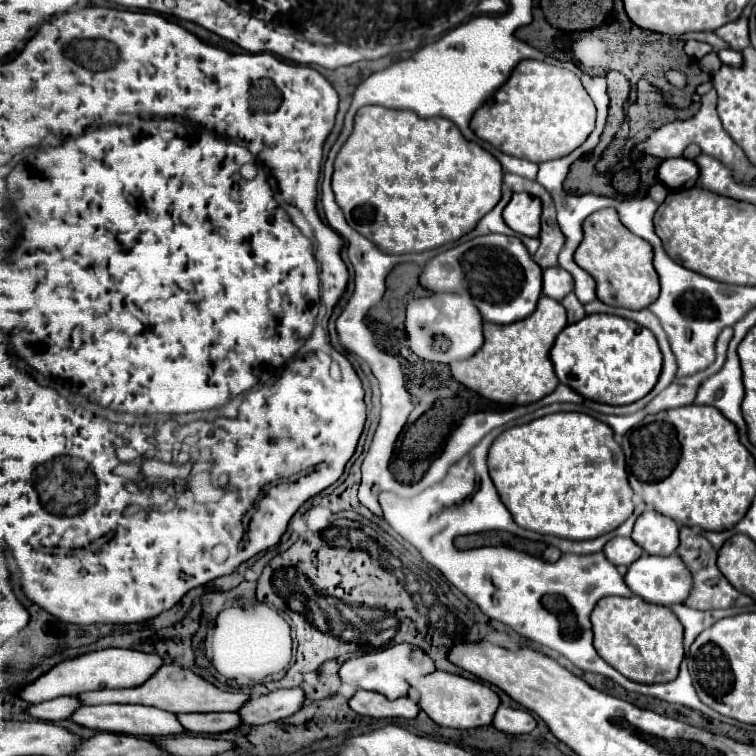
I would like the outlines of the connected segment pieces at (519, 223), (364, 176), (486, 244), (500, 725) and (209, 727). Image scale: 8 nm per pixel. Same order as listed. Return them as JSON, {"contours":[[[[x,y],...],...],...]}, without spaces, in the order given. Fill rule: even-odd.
{"contours":[[[[515,192],[509,204],[503,208],[505,224],[513,232],[531,238],[539,236],[539,216],[541,216],[539,198],[527,196],[527,192]]],[[[363,106],[357,110],[351,136],[335,158],[335,202],[351,228],[375,242],[385,254],[411,254],[439,248],[471,232],[475,224],[499,202],[503,172],[501,164],[477,144],[463,140],[457,126],[447,118],[419,118],[411,110]]],[[[487,234],[471,238],[431,258],[419,278],[419,284],[429,292],[469,292],[483,322],[511,324],[527,318],[541,296],[541,268],[533,262],[527,248],[517,236]]],[[[501,706],[495,712],[493,726],[501,732],[507,732],[507,734],[529,734],[537,726],[537,722],[527,710]]],[[[187,712],[177,714],[177,720],[193,734],[221,734],[239,726],[235,712]]]]}

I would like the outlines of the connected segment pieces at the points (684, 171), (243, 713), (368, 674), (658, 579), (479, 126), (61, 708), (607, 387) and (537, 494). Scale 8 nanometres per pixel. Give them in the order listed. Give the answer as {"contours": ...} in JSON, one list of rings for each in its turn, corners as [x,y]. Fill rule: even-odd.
{"contours":[[[[667,158],[657,168],[657,180],[671,190],[693,188],[699,178],[699,168],[687,158]]],[[[301,688],[273,690],[269,694],[251,696],[237,710],[243,724],[267,724],[295,714],[305,704]]],[[[395,644],[379,652],[367,652],[355,658],[349,658],[339,668],[339,678],[343,684],[357,684],[363,690],[379,692],[387,698],[407,696],[409,692],[409,678],[419,678],[423,674],[431,674],[435,670],[433,660],[417,646],[411,644]]],[[[643,554],[629,566],[625,584],[633,594],[661,606],[681,604],[687,592],[691,592],[691,576],[687,576],[687,570],[675,554],[667,558]]],[[[521,60],[511,72],[509,80],[481,106],[471,118],[471,130],[485,142],[493,144],[501,152],[517,158],[527,158],[531,162],[553,160],[567,156],[577,146],[581,146],[595,126],[595,106],[587,96],[581,80],[567,68],[545,64],[539,60]]],[[[63,696],[63,698],[55,698],[51,702],[41,702],[41,704],[31,704],[27,706],[27,714],[33,718],[41,718],[47,722],[61,722],[67,720],[67,716],[71,716],[71,712],[75,712],[75,708],[79,708],[79,700],[75,700],[73,696]]],[[[589,314],[569,324],[551,348],[557,378],[581,396],[607,404],[629,404],[651,392],[661,374],[661,352],[655,336],[633,320],[613,314]]],[[[557,412],[503,430],[487,462],[501,502],[525,530],[589,540],[615,530],[633,512],[623,450],[613,440],[611,428],[587,414]]]]}

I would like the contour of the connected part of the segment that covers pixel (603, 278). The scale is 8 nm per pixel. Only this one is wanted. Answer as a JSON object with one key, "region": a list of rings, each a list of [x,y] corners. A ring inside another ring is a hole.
{"region":[[[613,208],[593,212],[583,222],[583,242],[575,250],[575,262],[595,280],[597,300],[619,304],[631,310],[647,308],[659,296],[659,278],[653,268],[653,248],[643,238],[631,234]]]}

